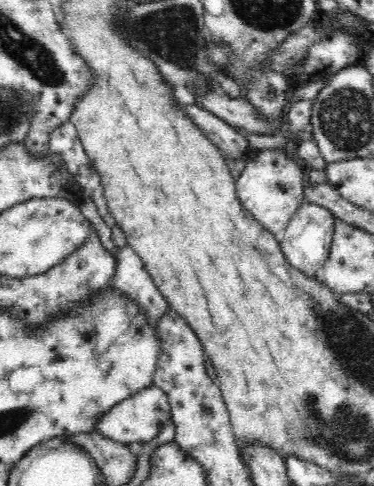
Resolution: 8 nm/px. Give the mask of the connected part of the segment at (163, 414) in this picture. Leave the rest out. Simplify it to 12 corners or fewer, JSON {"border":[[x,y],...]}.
{"border":[[152,384],[104,412],[96,431],[114,442],[156,438],[172,415]]}

